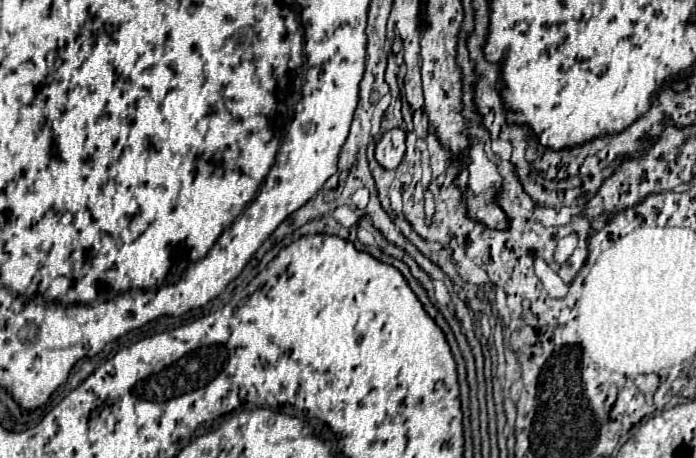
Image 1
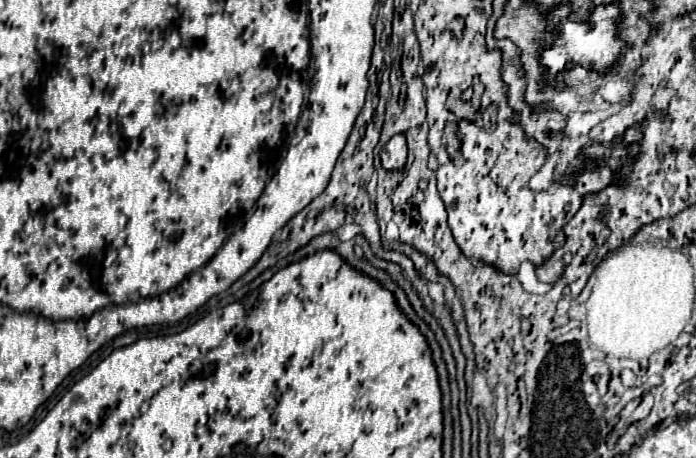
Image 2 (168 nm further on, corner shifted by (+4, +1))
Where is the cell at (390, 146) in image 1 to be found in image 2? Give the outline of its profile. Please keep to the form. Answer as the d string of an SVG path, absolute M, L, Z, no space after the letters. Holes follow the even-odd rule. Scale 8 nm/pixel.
M395 134L383 148L381 148L381 164L385 170L401 170L407 160L407 144L403 134Z

